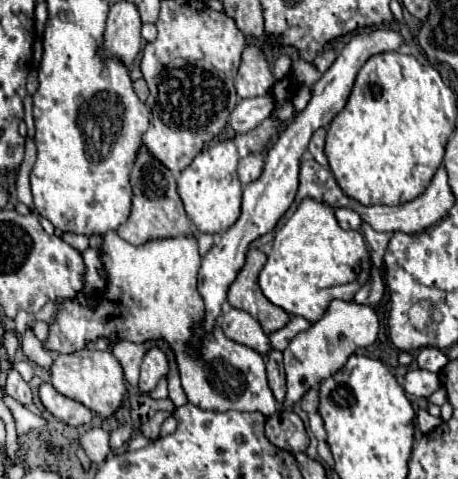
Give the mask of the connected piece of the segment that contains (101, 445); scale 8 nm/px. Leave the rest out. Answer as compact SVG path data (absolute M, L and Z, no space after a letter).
M101 427L87 429L85 433L79 435L79 445L85 449L87 457L93 463L103 463L107 453L109 453L109 433L105 433Z

